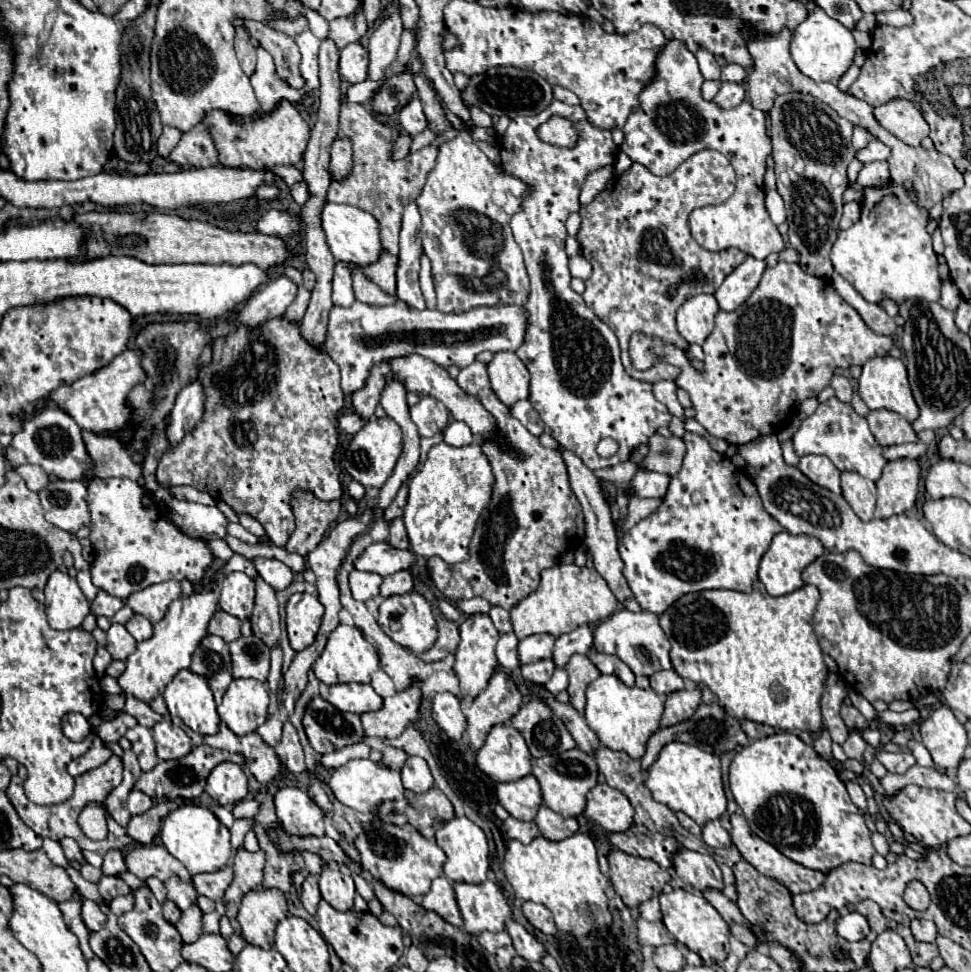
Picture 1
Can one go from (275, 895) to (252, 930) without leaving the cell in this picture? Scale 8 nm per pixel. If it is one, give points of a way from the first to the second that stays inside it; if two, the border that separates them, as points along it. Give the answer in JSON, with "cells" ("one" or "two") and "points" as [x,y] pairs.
{"cells":"one","points":[[256,913]]}

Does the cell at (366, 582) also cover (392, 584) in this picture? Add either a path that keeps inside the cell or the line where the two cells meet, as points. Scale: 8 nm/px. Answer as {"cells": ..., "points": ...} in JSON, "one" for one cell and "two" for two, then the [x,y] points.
{"cells":"two","points":[[380,596],[379,587],[381,586],[381,583],[383,582],[384,578]]}

